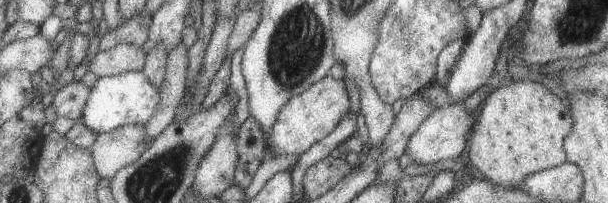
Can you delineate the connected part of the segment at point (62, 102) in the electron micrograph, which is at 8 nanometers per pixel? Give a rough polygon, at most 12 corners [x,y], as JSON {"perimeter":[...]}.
{"perimeter":[[80,81],[58,87],[56,115],[82,117],[91,88]]}

